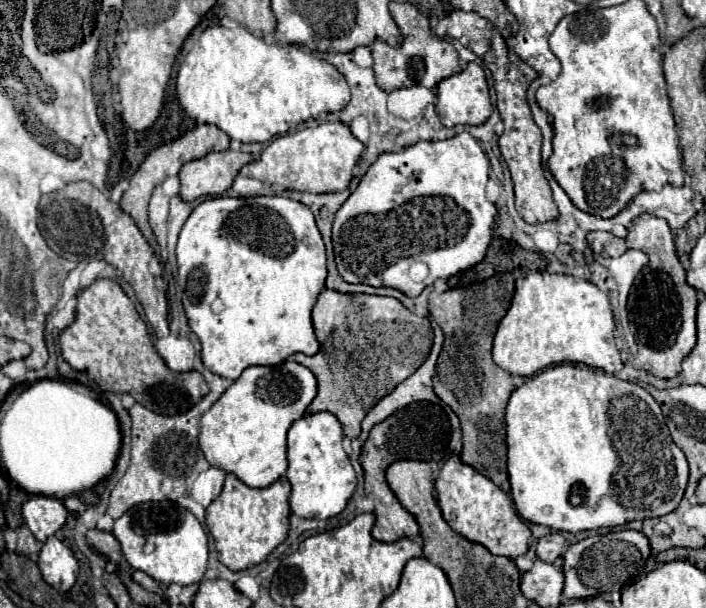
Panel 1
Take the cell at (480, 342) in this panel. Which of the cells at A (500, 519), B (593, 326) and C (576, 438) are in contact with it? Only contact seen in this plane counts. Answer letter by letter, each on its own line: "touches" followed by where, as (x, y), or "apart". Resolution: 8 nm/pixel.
A: touches (478, 470)
B: touches (495, 332)
C: touches (506, 435)

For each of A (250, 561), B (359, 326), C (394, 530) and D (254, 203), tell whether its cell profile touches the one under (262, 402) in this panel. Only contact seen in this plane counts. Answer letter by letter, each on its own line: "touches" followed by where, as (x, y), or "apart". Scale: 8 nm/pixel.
A: touches (251, 486)
B: touches (314, 376)
C: apart
D: touches (260, 365)

